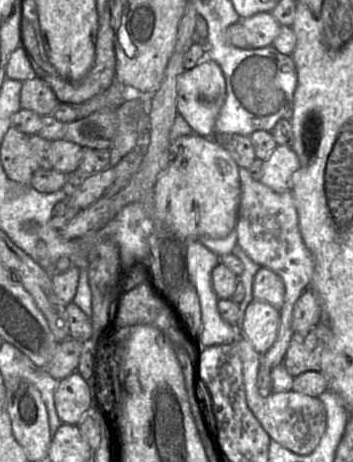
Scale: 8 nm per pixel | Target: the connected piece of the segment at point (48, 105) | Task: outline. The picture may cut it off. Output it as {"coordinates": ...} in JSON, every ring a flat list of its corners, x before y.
{"coordinates":[[40,77,25,80,21,87,21,108,34,111,39,115,52,115,60,104,52,88]]}

